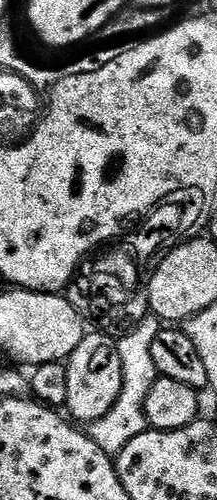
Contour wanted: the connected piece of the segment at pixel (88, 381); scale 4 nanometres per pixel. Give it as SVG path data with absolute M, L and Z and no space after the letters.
M88 331L84 335L83 341L77 346L77 350L73 350L73 354L65 363L69 374L69 398L65 405L66 415L80 425L94 425L97 418L103 418L105 414L109 414L109 410L113 408L113 402L117 402L117 394L121 394L123 375L121 374L121 358L116 341L102 336L99 332Z

